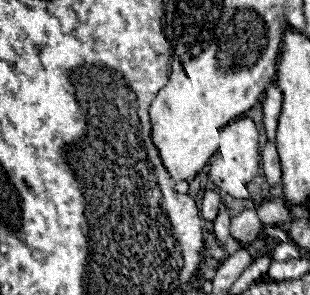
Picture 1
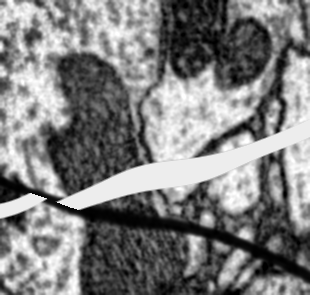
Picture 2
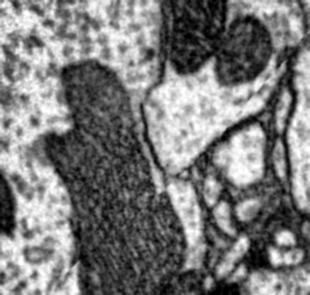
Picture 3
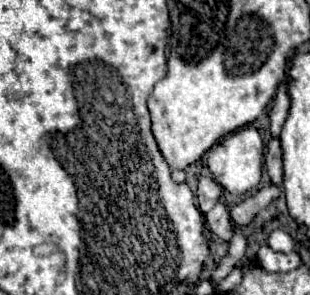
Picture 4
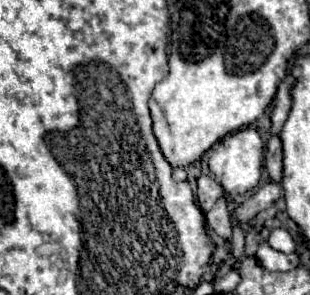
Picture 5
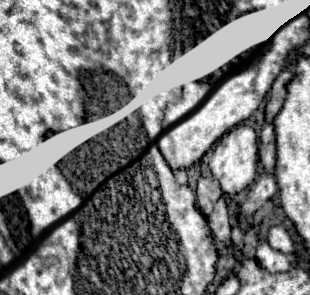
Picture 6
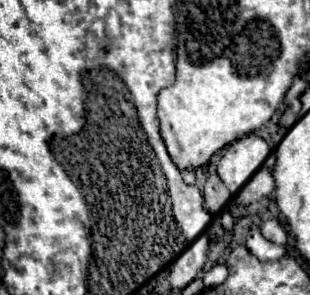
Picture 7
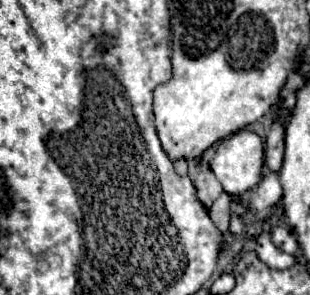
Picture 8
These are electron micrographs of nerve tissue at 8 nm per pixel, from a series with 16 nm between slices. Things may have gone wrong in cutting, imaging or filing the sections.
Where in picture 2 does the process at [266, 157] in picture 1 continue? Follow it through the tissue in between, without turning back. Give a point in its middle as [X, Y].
[276, 186]

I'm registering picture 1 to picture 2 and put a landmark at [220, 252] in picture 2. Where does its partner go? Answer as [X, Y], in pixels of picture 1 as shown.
[217, 258]

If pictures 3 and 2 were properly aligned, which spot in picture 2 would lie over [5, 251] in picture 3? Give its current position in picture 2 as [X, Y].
[15, 243]

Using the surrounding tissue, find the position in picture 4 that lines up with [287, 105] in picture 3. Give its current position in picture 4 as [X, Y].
[282, 110]

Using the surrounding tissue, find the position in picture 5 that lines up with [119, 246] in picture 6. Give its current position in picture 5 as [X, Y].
[121, 245]

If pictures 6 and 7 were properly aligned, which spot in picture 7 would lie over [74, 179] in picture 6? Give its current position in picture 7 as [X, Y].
[70, 166]

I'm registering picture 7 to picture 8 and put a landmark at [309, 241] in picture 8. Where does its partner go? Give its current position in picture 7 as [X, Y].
[300, 233]

